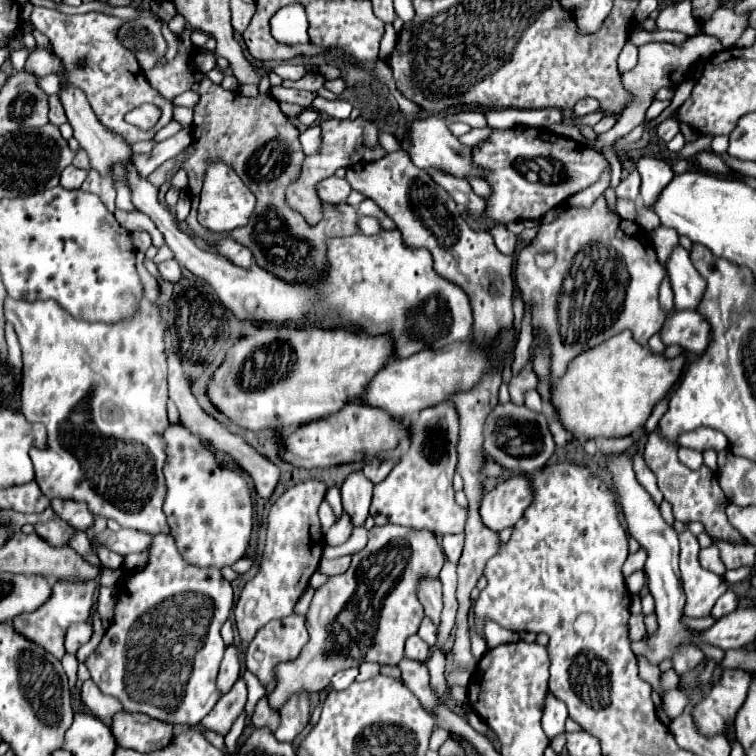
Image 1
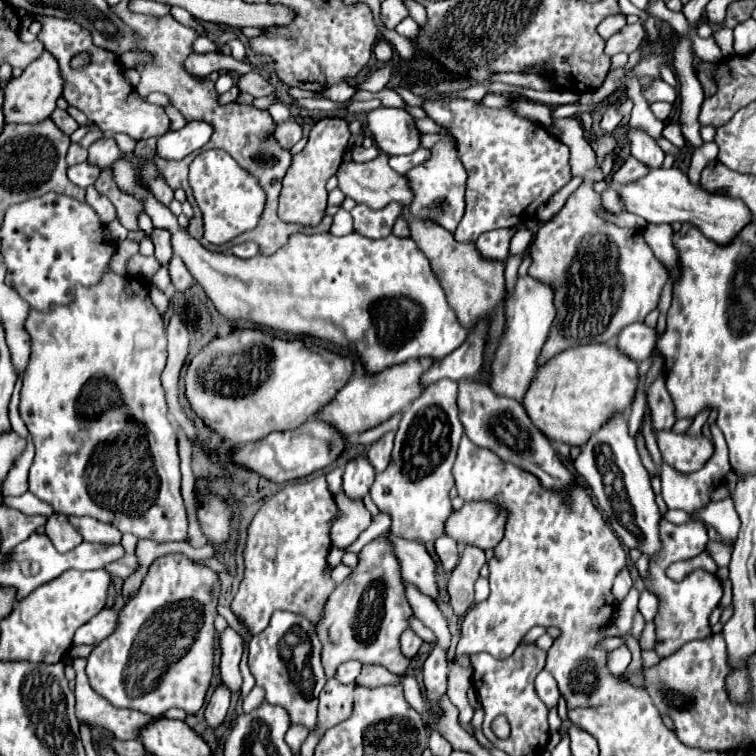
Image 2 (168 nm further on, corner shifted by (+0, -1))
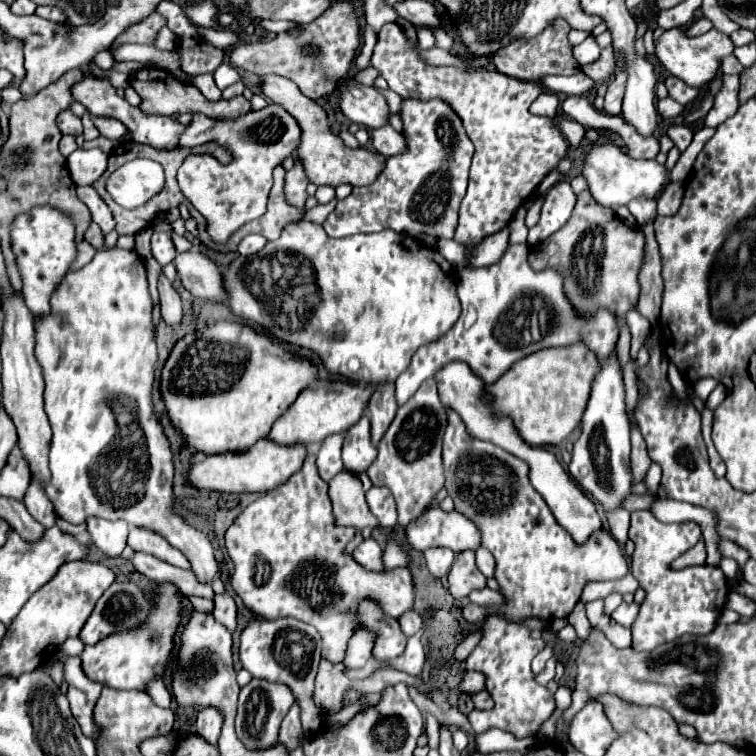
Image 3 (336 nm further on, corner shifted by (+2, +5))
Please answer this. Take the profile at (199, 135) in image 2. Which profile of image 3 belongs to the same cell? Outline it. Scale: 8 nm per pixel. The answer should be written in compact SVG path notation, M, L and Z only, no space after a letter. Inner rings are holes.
M273 102L263 110L253 110L239 118L215 120L201 114L193 116L193 122L181 134L179 146L193 148L215 142L229 150L233 158L233 162L223 166L209 154L191 154L185 158L177 174L183 196L205 216L213 240L225 242L239 226L263 216L273 186L273 168L281 166L283 160L297 150L299 138L301 128L297 120L283 106Z

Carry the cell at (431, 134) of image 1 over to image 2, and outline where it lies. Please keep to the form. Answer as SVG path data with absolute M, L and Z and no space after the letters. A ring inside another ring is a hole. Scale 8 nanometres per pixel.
M379 106L367 114L365 128L389 156L413 154L421 148L421 132L415 126L415 118L405 110Z

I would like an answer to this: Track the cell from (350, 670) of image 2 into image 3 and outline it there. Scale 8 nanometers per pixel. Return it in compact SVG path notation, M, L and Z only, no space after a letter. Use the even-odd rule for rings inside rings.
M367 628L357 630L347 646L345 668L351 670L363 666L373 656L373 644L375 644L375 634L371 634Z

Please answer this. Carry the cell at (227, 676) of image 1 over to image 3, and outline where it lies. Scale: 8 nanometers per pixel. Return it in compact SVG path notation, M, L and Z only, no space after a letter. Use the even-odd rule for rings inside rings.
M203 708L197 714L197 722L195 722L197 736L201 736L203 740L207 740L213 746L219 740L221 726L223 726L223 716L219 714L219 710L215 710L215 708Z

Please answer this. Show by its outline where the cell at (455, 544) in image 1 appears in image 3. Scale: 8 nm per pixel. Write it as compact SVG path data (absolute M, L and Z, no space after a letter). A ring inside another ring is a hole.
M431 548L431 550L425 550L425 560L427 560L427 568L429 572L435 576L435 578L445 578L451 564L453 564L453 550L447 550L447 548Z

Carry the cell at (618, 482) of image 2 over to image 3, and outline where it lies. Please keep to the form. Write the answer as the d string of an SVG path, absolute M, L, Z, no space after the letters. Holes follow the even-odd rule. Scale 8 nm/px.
M613 350L595 374L591 396L581 420L581 436L575 440L573 458L569 464L571 478L587 490L605 510L619 508L623 496L631 488L631 466L629 466L629 420L625 414L625 386L621 376L621 364Z

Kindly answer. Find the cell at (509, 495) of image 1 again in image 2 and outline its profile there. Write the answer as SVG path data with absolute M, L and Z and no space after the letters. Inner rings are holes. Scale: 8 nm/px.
M479 500L479 502L465 502L461 510L457 510L445 530L457 542L471 544L477 548L495 548L503 534L507 512L499 508L493 500Z

